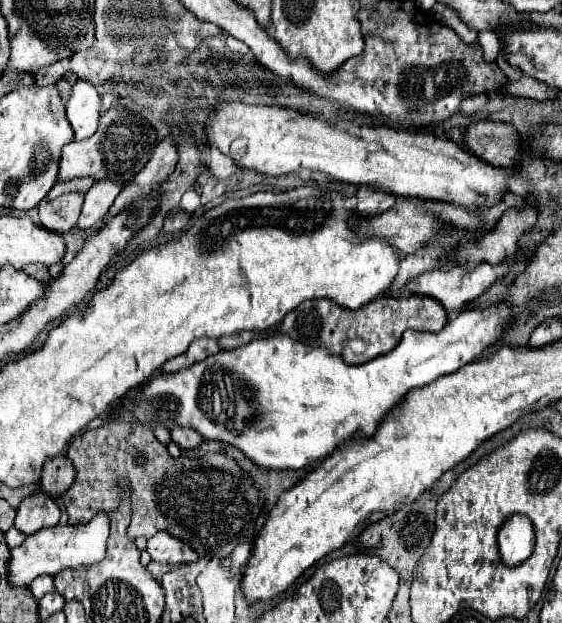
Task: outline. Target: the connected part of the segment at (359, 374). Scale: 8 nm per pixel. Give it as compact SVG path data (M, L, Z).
M493 304L485 310L461 310L459 316L445 324L439 332L405 332L399 348L389 352L389 356L379 356L369 364L349 366L337 354L325 352L323 348L309 348L305 344L293 342L287 336L273 336L265 340L253 340L235 350L221 350L213 356L207 356L201 362L195 362L189 368L179 372L157 372L145 384L133 388L127 396L113 404L113 414L109 418L95 418L89 424L91 428L111 426L117 422L125 424L141 424L151 430L157 426L165 426L173 430L175 426L193 428L205 440L219 440L239 448L253 464L263 470L297 470L319 458L327 458L339 444L347 442L361 432L363 436L371 436L377 424L393 410L403 396L419 386L425 386L439 376L451 374L481 356L481 352L497 342L503 334L503 324L511 318L511 304Z

